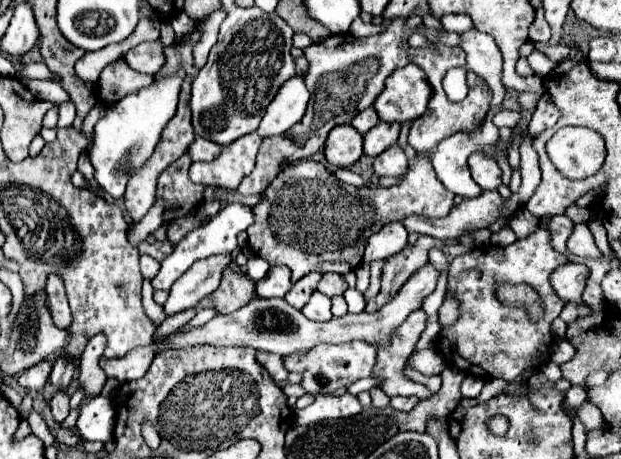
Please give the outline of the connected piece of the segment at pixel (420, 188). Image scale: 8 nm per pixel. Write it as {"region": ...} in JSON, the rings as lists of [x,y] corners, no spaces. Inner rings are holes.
{"region":[[[428,152],[416,154],[416,160],[412,162],[412,166],[404,174],[404,178],[390,188],[348,186],[348,184],[336,180],[334,176],[330,176],[330,172],[320,162],[314,162],[314,160],[302,160],[294,166],[286,166],[276,176],[276,180],[266,188],[264,200],[252,208],[256,222],[246,230],[248,246],[252,248],[252,252],[256,256],[268,260],[270,266],[278,266],[278,264],[288,266],[292,270],[292,282],[298,282],[304,274],[314,272],[314,270],[320,274],[352,272],[362,262],[366,242],[374,234],[374,230],[382,230],[388,222],[404,220],[406,216],[412,216],[412,214],[442,218],[442,216],[448,216],[448,212],[452,210],[454,194],[448,192],[444,188],[444,184],[436,178],[428,156],[430,156]]]}

